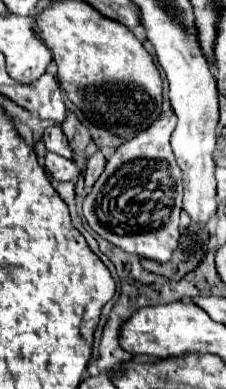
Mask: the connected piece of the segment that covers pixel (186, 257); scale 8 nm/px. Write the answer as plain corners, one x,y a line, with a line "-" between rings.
190,223
182,231
180,237
186,237
186,243
180,243
176,247
176,251
174,251
170,261
160,263
160,261
148,261
146,257
142,257
140,259
142,267
152,271
152,273
156,273
156,275
172,279
172,281
180,281
186,275
186,271
194,271
198,267
198,263
202,261
204,253
206,253
208,233
200,225

